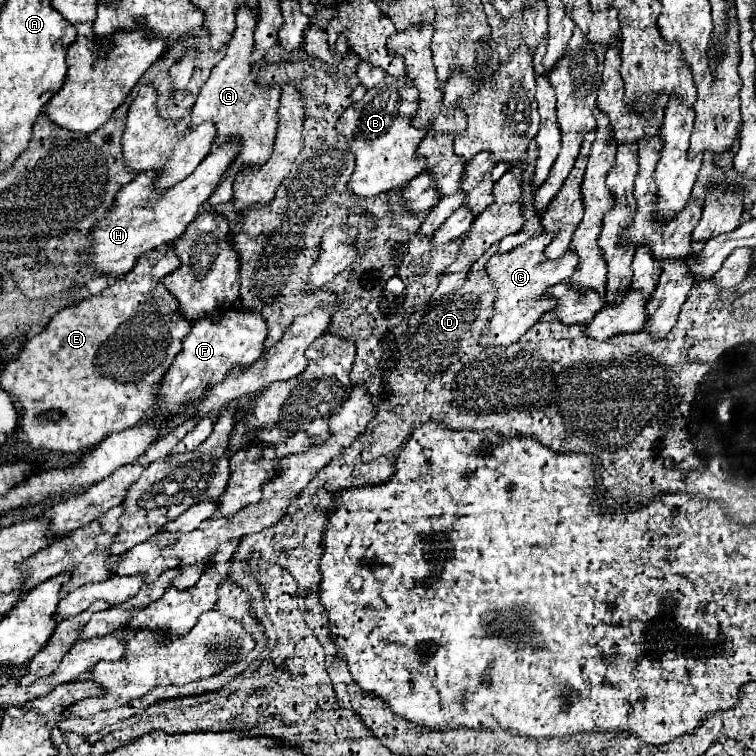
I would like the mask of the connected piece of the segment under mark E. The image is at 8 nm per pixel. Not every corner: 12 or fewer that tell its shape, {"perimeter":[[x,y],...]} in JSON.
{"perimeter":[[151,250],[1,374],[33,450],[145,420],[191,322]]}

